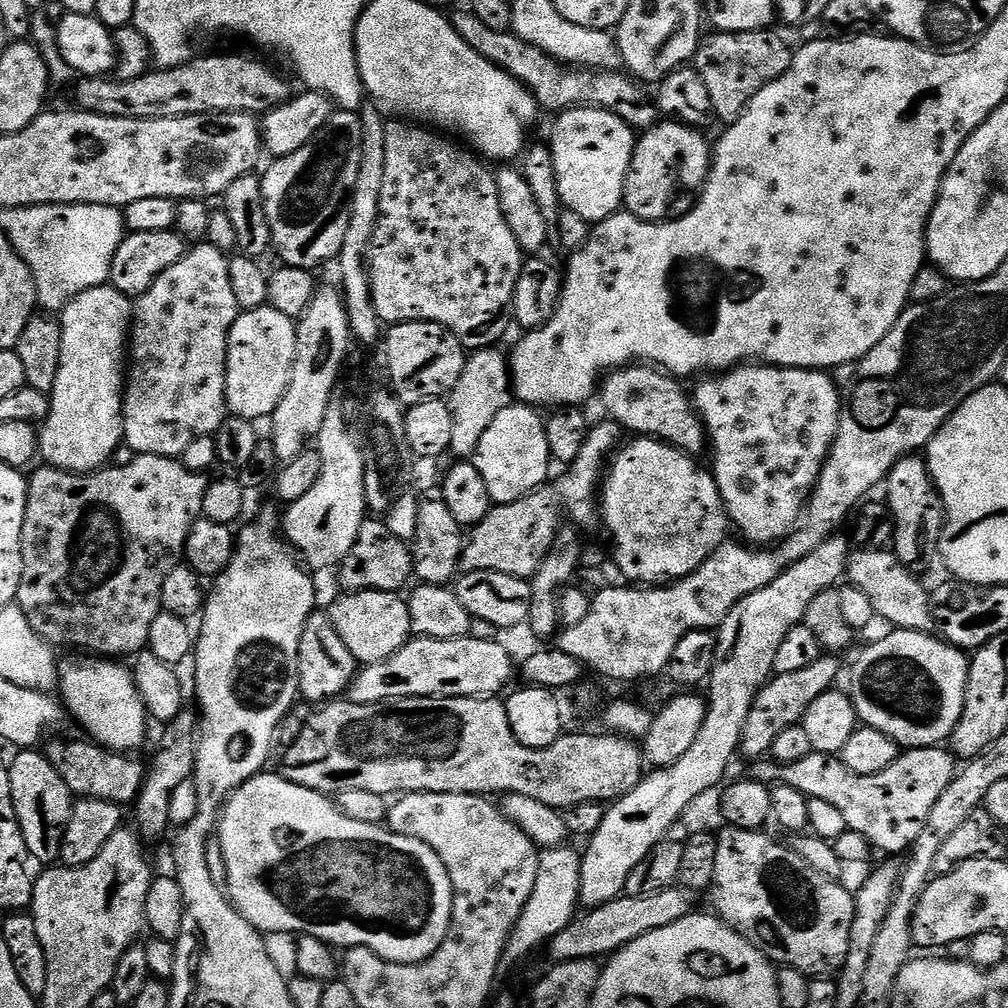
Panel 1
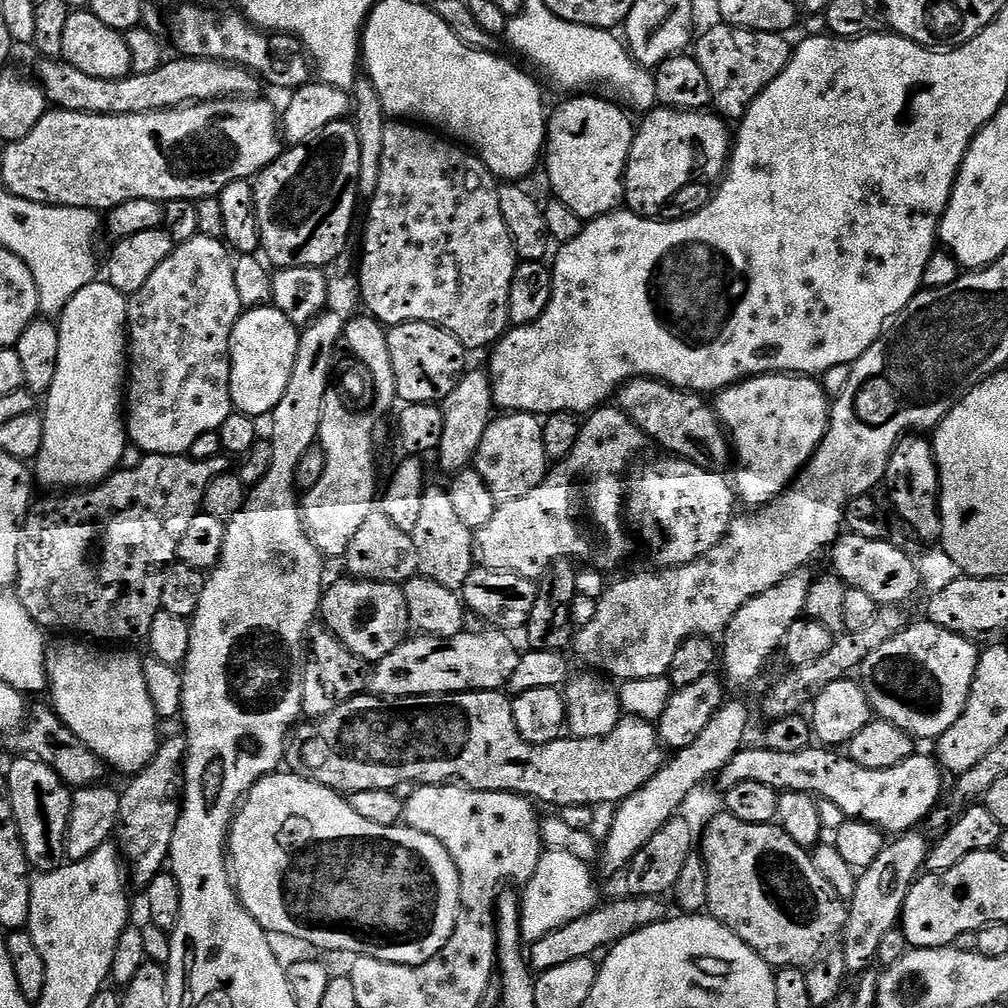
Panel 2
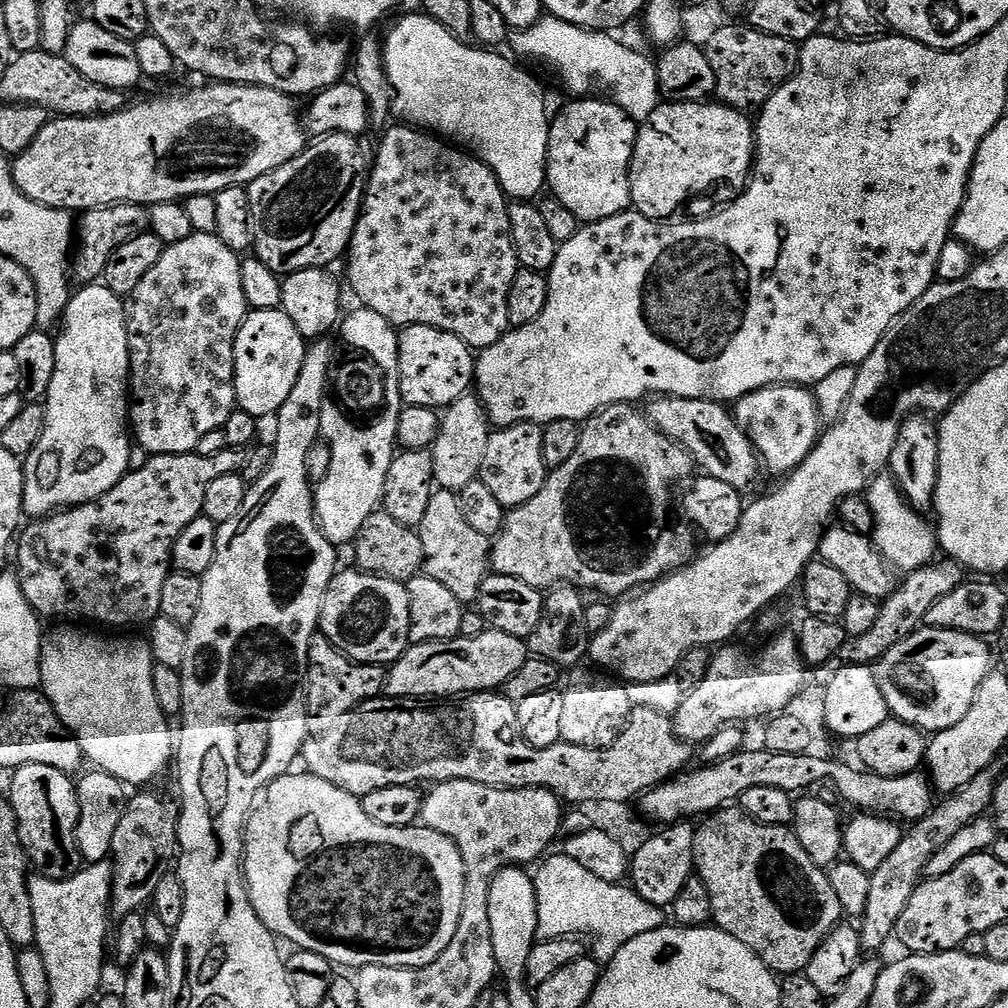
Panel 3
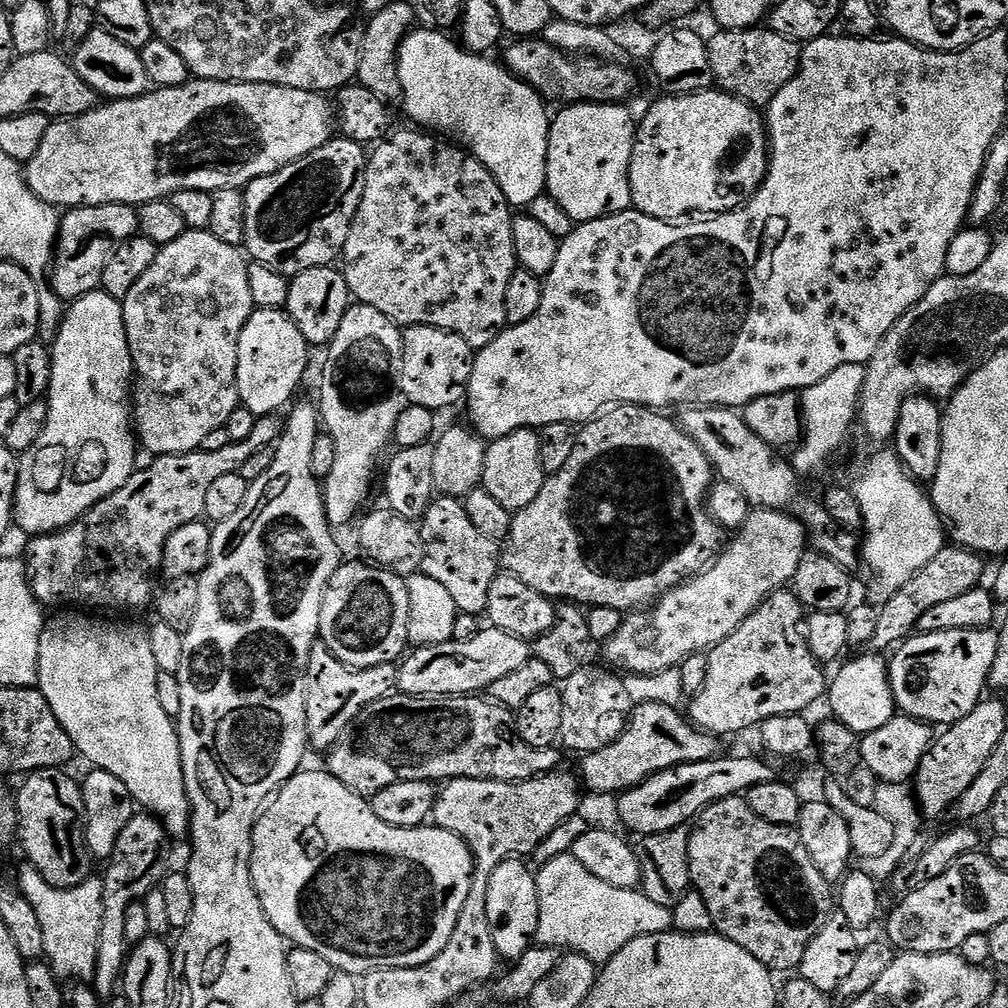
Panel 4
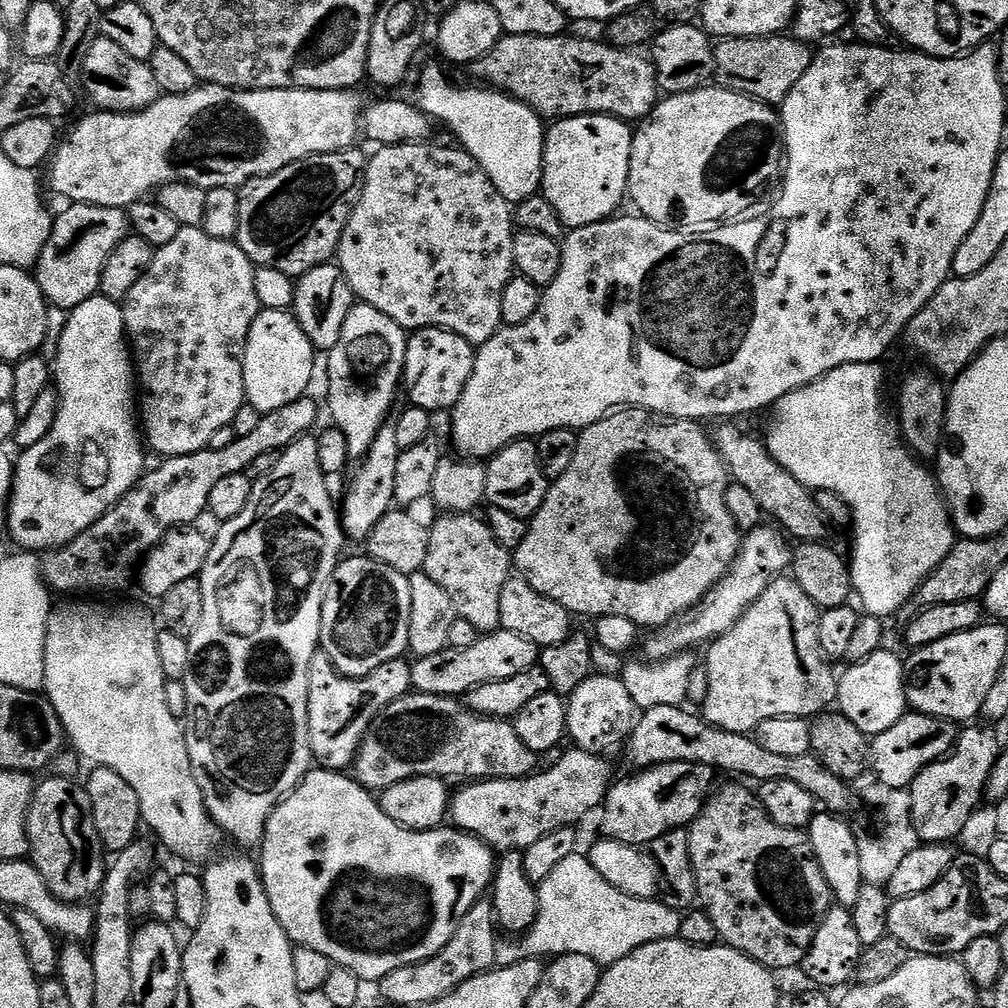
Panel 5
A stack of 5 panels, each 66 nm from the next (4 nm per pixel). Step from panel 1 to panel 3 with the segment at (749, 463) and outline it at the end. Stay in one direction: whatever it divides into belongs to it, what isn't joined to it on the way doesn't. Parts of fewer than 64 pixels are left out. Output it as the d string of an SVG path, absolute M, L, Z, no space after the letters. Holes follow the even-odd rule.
M775 384L754 390L735 401L734 415L738 426L756 447L763 467L772 472L787 474L794 471L812 452L822 435L822 417L811 387L799 384Z

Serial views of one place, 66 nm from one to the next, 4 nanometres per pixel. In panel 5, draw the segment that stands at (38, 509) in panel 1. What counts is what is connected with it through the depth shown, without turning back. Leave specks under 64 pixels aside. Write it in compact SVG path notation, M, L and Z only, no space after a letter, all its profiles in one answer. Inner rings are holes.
M305 394L299 400L290 402L290 406L278 406L278 410L270 410L261 415L258 427L250 434L237 436L230 446L222 450L203 448L194 454L182 454L181 456L169 456L164 459L162 466L154 473L145 472L135 486L130 489L109 512L102 514L82 534L78 534L69 544L63 545L47 553L43 557L42 571L44 582L53 593L72 592L68 594L88 594L84 592L120 592L134 584L134 577L138 572L138 565L142 557L151 550L156 543L164 537L172 528L192 526L197 523L200 515L208 512L210 494L215 484L230 474L248 472L252 467L254 458L271 452L281 453L289 448L292 443L305 434L313 431L320 412L316 404L311 400L311 395Z

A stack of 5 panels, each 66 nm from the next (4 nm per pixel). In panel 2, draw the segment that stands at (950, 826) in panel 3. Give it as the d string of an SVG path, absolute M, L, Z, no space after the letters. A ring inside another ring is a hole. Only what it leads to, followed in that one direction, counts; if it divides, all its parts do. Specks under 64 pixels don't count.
M920 830L899 833L893 839L896 841L893 844L892 841L887 843L881 853L878 854L878 858L868 868L861 871L861 874L857 877L855 892L848 902L848 921L842 933L842 941L844 940L842 951L849 973L853 975L855 973L859 973L858 975L867 973L871 969L869 966L872 960L874 962L880 953L882 938L886 938L886 934L893 932L897 925L899 925L900 915L906 902L906 894L910 894L914 882L920 879L928 863L930 840L928 844L927 838L922 833L923 831Z

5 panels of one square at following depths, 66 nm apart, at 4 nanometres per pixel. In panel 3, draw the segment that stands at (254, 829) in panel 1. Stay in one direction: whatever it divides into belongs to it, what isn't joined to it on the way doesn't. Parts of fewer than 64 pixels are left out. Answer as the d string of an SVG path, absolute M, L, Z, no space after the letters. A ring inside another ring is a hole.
M289 774L280 776L273 784L268 785L262 796L262 803L253 811L248 821L248 827L244 830L244 883L248 885L248 897L254 906L254 910L258 914L258 918L272 931L273 936L277 938L283 938L283 936L285 936L290 943L296 944L292 946L295 946L297 949L305 952L313 952L314 954L322 954L322 958L326 958L334 966L340 967L341 964L341 966L344 967L341 969L344 970L359 970L366 966L386 966L387 968L421 968L422 966L430 966L430 962L434 962L434 958L438 958L438 954L442 954L442 950L446 950L446 946L450 946L450 938L454 938L454 930L458 930L458 918L462 914L464 863L462 862L462 854L458 850L458 846L450 838L446 838L442 834L438 834L434 830L423 826L411 826L406 828L384 826L366 814L361 804L361 797L352 796L346 790L342 790L338 786L334 786L330 782L326 782L317 776L311 774L303 775L304 776L295 776L295 774Z

